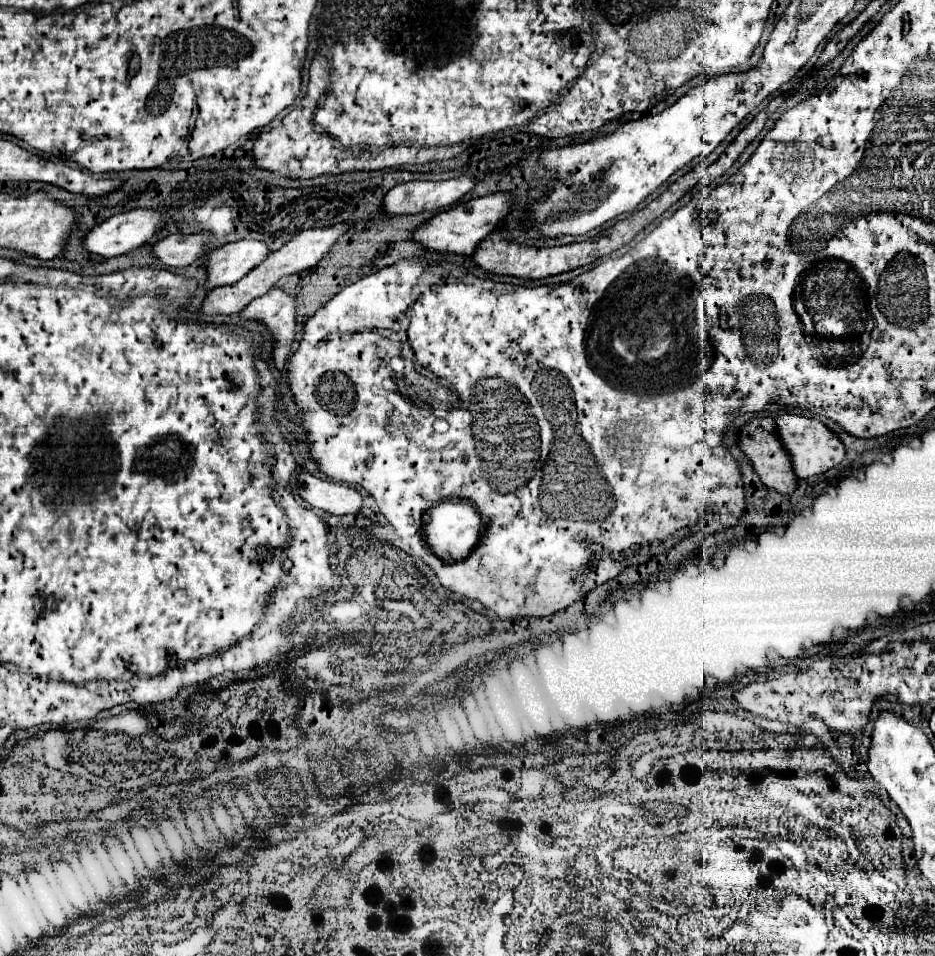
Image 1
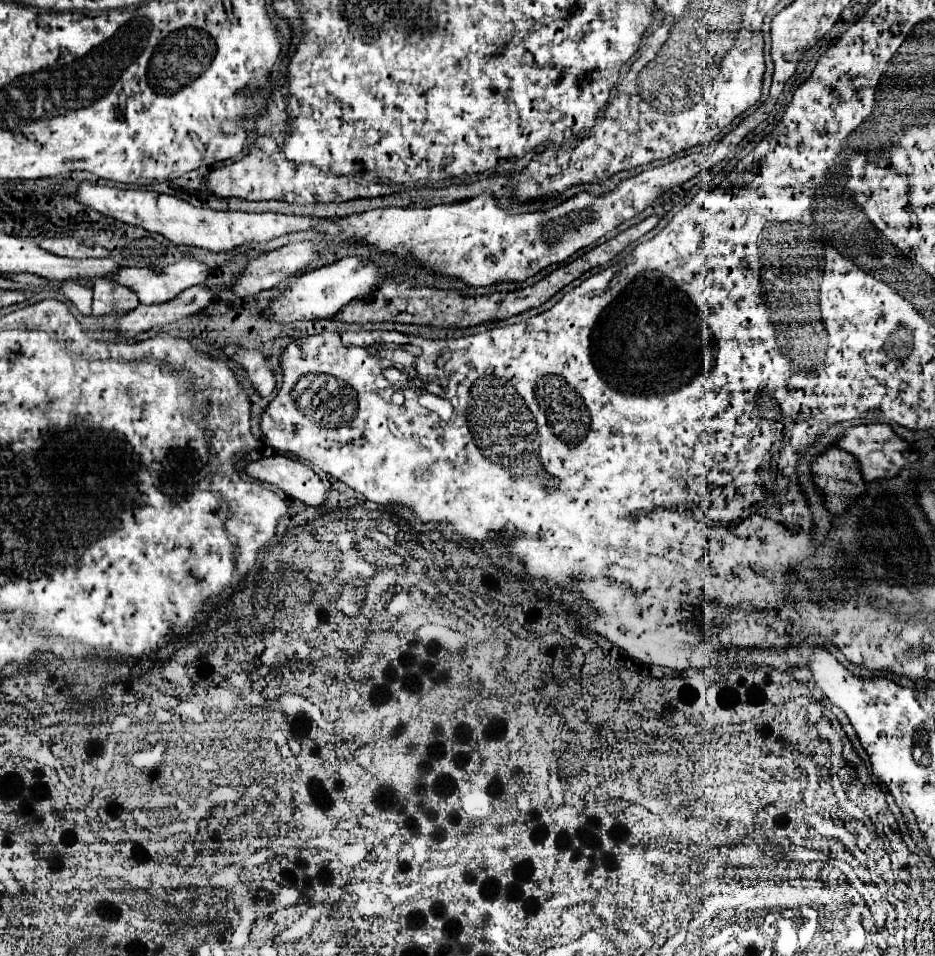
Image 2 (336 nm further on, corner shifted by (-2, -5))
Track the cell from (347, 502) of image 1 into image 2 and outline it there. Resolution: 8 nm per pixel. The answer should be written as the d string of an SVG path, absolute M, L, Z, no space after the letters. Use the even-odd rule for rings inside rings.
M268 456L246 466L246 472L262 482L270 482L294 500L308 506L322 506L328 500L328 488L318 474L298 460L286 456Z

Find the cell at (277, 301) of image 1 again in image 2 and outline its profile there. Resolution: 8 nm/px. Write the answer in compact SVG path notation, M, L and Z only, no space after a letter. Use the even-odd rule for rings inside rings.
M228 344L228 346L224 346L224 354L246 368L246 372L260 396L272 394L272 390L276 388L276 378L274 378L272 368L266 364L266 356L260 350L254 350L254 348L246 350L244 346Z

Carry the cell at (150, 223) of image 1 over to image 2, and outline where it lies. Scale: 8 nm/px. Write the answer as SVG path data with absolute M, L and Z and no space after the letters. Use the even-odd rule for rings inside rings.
M70 236L44 238L40 246L46 248L48 252L54 252L58 256L68 256L68 258L106 258L110 256L108 248L102 248L102 246L90 248L90 246L84 246L78 238L70 238Z

